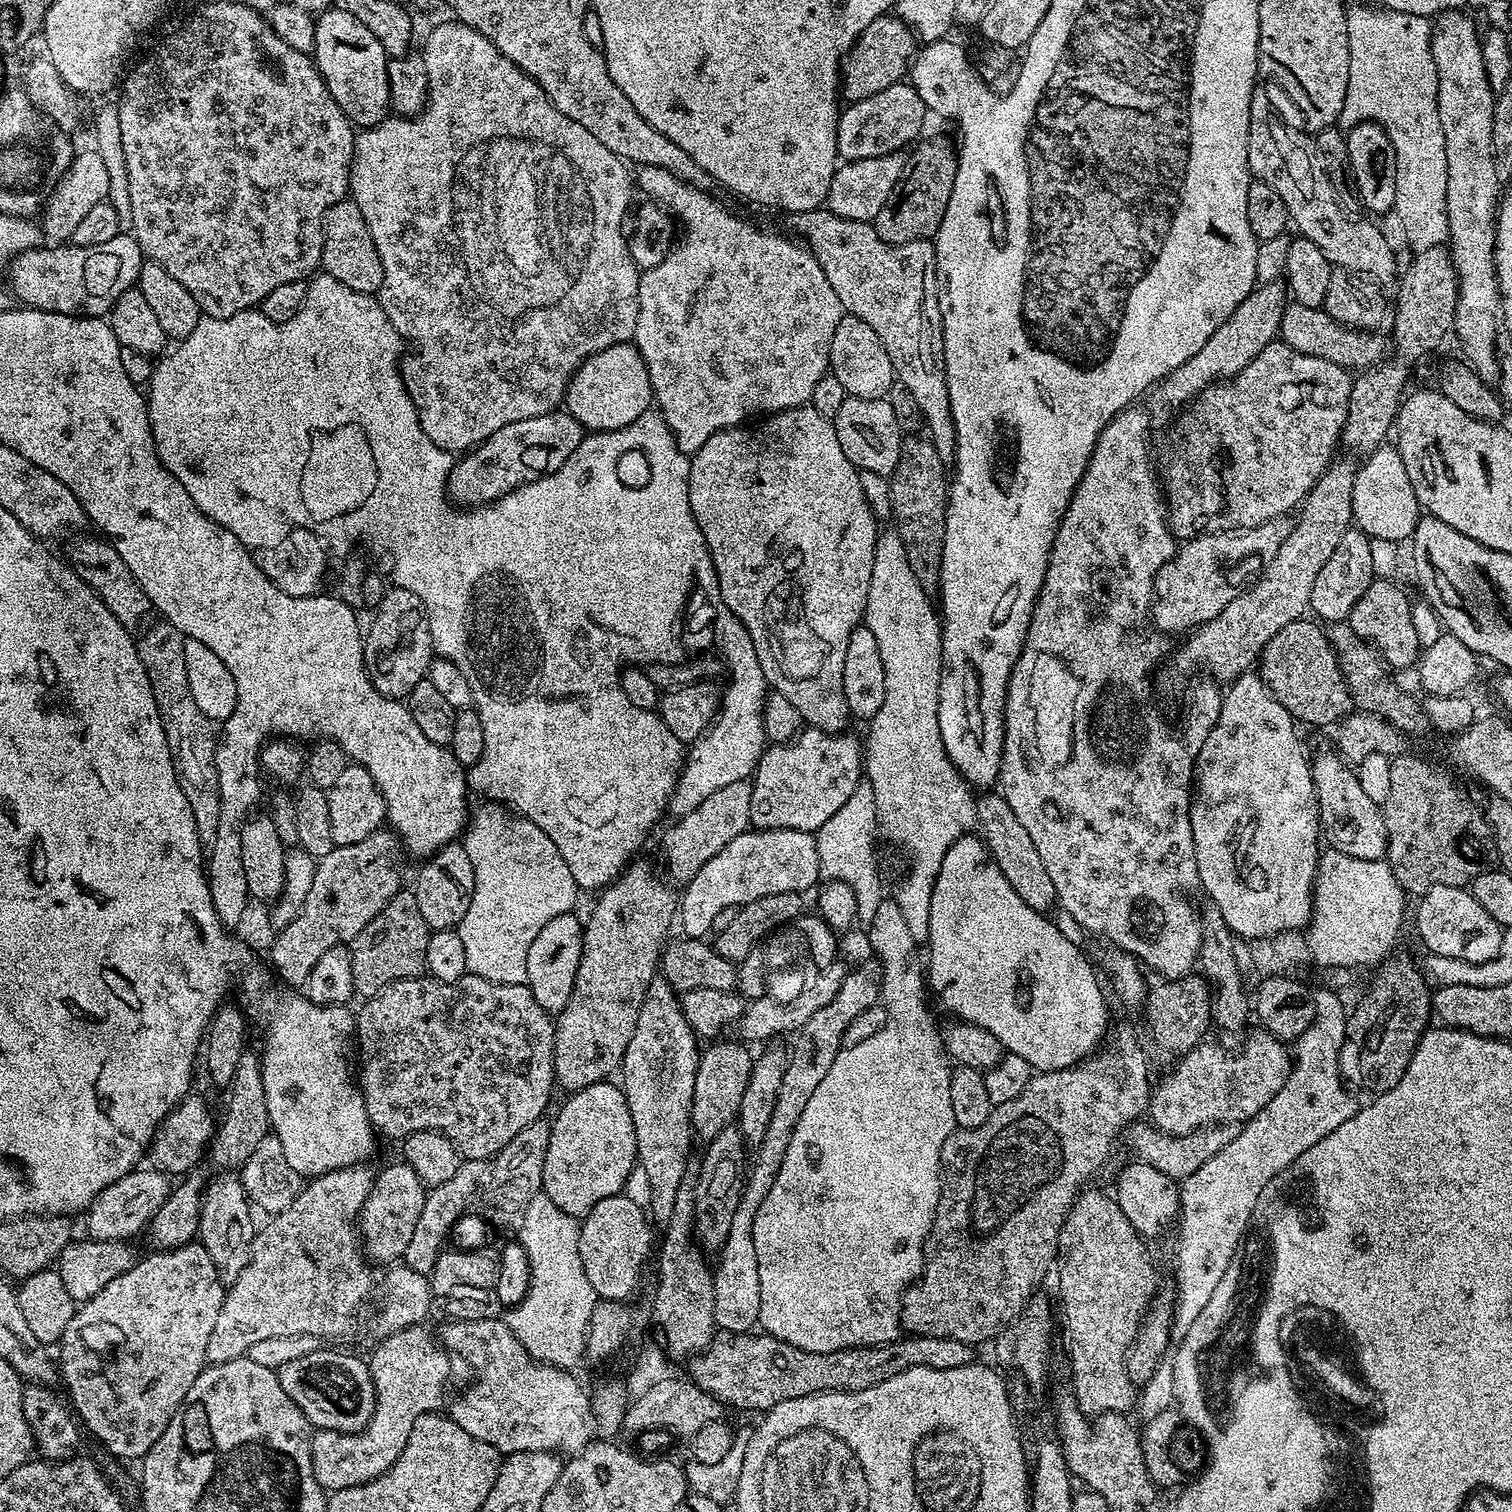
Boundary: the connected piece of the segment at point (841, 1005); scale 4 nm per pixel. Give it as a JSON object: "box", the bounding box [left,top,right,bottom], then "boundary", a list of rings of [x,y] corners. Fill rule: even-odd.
{"box":[712,958,884,1332],"boundary":[[[871,958],[856,969],[851,969],[845,979],[842,990],[834,996],[830,1006],[822,1006],[814,1014],[810,1014],[810,1022],[806,1022],[795,1033],[796,1045],[791,1045],[788,1058],[788,1069],[782,1078],[782,1090],[778,1090],[778,1102],[774,1102],[774,1114],[770,1114],[770,1126],[762,1142],[755,1147],[754,1157],[746,1172],[744,1192],[740,1195],[738,1210],[734,1210],[734,1218],[730,1221],[730,1234],[726,1234],[726,1242],[720,1248],[718,1259],[714,1264],[712,1289],[714,1290],[714,1318],[716,1327],[732,1332],[752,1332],[760,1323],[760,1307],[762,1306],[762,1286],[758,1282],[758,1250],[754,1250],[754,1218],[758,1206],[770,1194],[770,1186],[778,1178],[778,1170],[782,1170],[782,1158],[786,1158],[786,1146],[790,1146],[790,1138],[794,1134],[794,1126],[798,1126],[798,1118],[802,1118],[802,1110],[806,1110],[806,1102],[818,1090],[818,1082],[826,1078],[834,1058],[838,1058],[842,1041],[846,1034],[846,1026],[858,1018],[864,1010],[870,1010],[880,1000],[880,983],[884,978],[879,959]]]}

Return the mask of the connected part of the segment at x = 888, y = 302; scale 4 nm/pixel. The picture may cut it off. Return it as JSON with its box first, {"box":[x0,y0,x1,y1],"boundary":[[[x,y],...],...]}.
{"box":[791,206,956,462],"boundary":[[[821,206],[791,213],[791,231],[822,266],[826,282],[838,294],[847,315],[862,318],[886,346],[895,379],[912,395],[928,423],[927,435],[948,462],[956,455],[956,430],[946,386],[944,327],[940,313],[940,287],[936,281],[936,246],[932,240],[891,244],[878,238],[867,220],[851,220]]]}

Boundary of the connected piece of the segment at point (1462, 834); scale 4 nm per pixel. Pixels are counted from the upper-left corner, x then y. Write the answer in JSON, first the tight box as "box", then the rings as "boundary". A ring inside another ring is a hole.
{"box":[1383,754,1497,898],"boundary":[[[1401,754],[1390,759],[1390,795],[1383,804],[1388,831],[1386,861],[1405,893],[1419,898],[1434,886],[1462,888],[1471,885],[1478,874],[1497,863],[1492,827],[1484,817],[1484,809],[1464,793],[1464,788],[1448,772],[1420,756]]]}

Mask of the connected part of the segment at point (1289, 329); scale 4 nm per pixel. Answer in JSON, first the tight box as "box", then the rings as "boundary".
{"box":[1279,302,1389,370],"boundary":[[[1292,302],[1282,314],[1279,339],[1290,345],[1296,352],[1317,356],[1326,362],[1334,362],[1349,370],[1363,370],[1376,367],[1381,360],[1385,359],[1389,351],[1389,341],[1385,337],[1383,340],[1380,334],[1376,330],[1347,328],[1345,324],[1332,320],[1330,314],[1323,308],[1311,308]]]}

